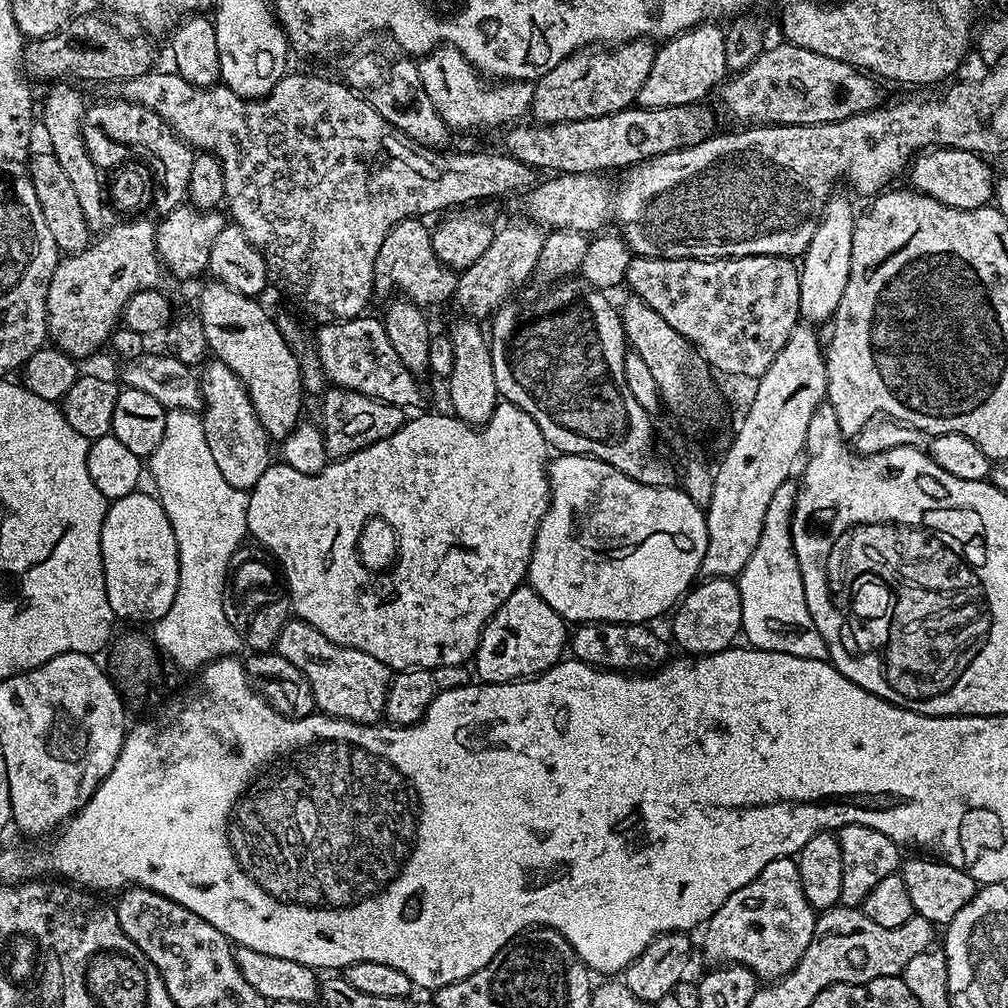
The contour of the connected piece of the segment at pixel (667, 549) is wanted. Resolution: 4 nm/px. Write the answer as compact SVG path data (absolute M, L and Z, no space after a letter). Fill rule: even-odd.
M556 454L551 457L548 466L548 509L536 531L532 557L528 563L527 583L545 603L549 604L566 622L576 620L577 625L591 624L592 621L618 624L645 624L653 622L660 615L671 613L674 605L693 587L694 581L700 576L702 558L706 554L708 527L706 512L687 492L676 486L643 484L626 474L622 474L614 466L602 462L593 456L578 454Z

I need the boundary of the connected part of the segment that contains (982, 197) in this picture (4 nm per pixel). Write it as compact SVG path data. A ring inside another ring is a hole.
M933 146L921 151L911 161L911 187L951 208L983 208L994 196L994 175L992 176L991 170L984 164L987 163L975 152Z

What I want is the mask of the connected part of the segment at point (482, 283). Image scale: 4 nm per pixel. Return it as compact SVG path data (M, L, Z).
M519 218L505 228L497 227L492 234L486 254L478 258L470 267L463 269L457 278L454 303L461 308L465 317L476 322L491 317L496 309L504 305L505 300L513 295L515 288L520 287L536 271L538 254L542 254L545 233L539 224L533 224L527 218Z

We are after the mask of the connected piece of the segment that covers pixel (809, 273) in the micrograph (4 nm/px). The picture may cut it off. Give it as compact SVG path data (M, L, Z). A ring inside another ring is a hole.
M833 195L825 203L824 211L816 222L816 229L810 238L810 244L805 250L800 269L800 314L809 325L819 325L819 320L831 321L838 310L838 302L842 300L842 290L846 288L848 275L850 274L850 250L852 249L852 225L854 223L854 211L852 204L842 197Z

